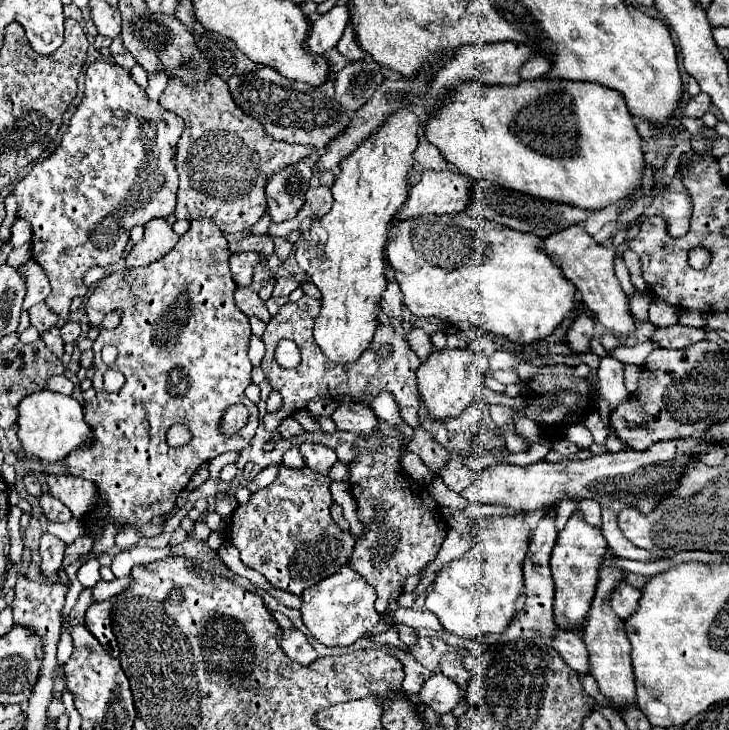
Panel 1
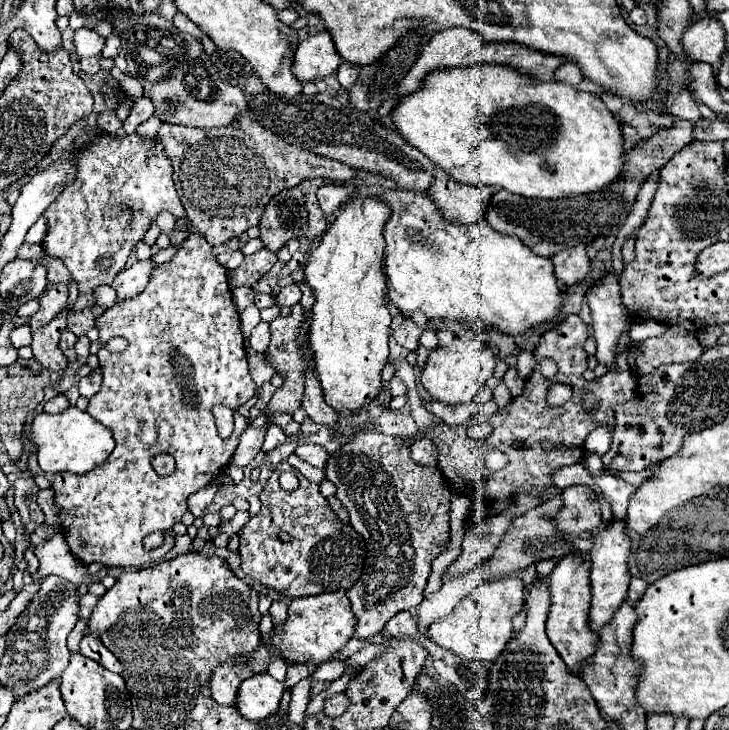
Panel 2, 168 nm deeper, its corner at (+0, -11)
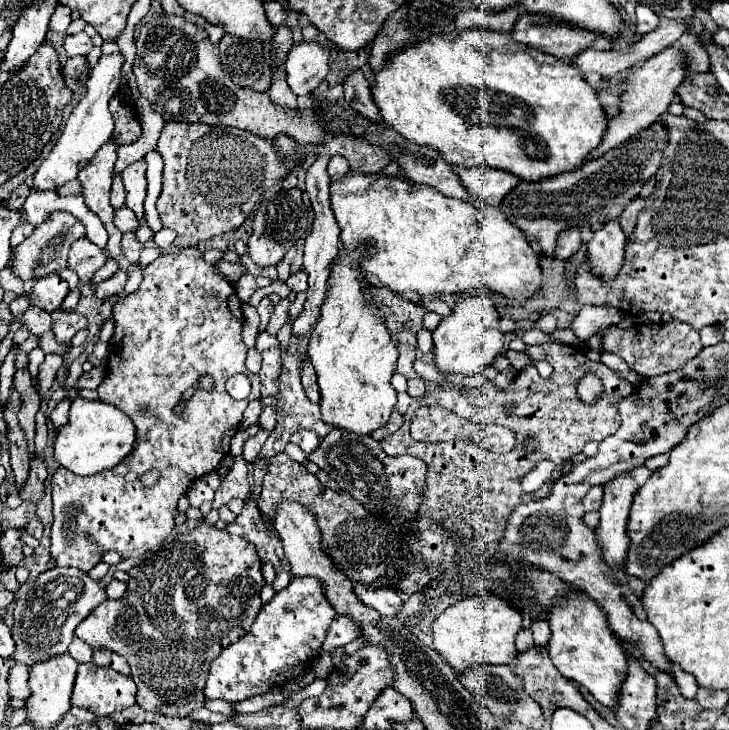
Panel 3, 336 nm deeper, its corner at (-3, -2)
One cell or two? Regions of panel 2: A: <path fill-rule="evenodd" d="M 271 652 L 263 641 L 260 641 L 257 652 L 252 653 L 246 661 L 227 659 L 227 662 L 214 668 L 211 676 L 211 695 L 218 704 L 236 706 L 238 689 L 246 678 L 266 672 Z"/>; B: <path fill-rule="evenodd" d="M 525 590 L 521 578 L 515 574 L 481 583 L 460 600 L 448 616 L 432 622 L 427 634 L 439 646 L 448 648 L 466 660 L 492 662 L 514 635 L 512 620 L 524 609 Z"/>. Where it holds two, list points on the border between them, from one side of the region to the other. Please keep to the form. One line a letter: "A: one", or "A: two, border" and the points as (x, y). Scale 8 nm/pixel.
A: one
B: one

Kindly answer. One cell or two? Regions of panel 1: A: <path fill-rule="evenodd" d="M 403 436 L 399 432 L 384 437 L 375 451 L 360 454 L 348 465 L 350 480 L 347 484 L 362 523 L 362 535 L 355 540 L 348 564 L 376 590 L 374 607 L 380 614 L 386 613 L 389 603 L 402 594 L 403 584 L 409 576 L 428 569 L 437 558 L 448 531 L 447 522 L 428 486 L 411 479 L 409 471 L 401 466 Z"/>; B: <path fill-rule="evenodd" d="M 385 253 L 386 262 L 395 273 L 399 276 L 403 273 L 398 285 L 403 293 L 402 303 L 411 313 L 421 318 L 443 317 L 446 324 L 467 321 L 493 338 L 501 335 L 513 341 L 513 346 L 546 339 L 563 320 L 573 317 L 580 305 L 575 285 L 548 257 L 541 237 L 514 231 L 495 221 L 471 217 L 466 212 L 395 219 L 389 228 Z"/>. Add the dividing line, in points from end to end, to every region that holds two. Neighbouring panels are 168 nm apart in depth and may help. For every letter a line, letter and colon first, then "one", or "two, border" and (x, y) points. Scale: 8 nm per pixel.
A: one
B: one

